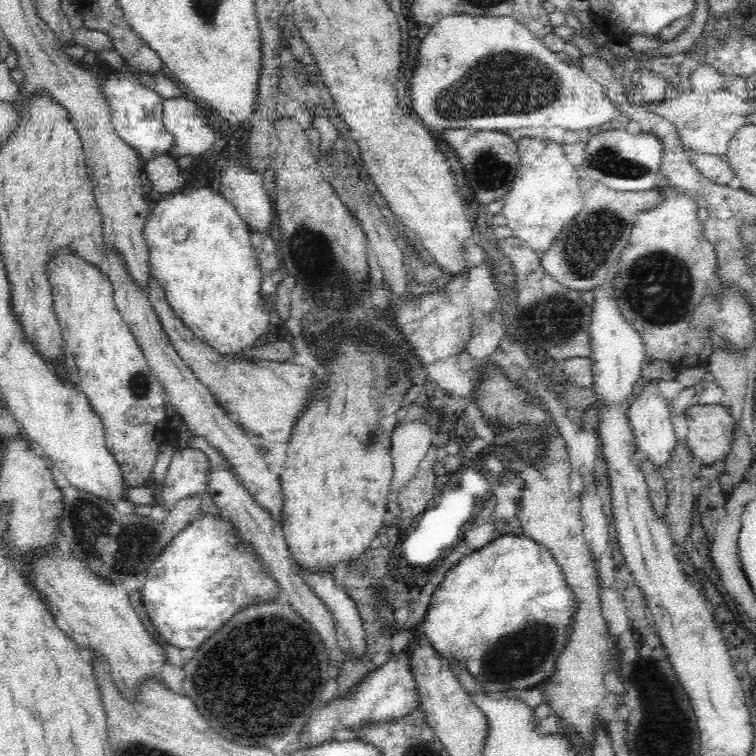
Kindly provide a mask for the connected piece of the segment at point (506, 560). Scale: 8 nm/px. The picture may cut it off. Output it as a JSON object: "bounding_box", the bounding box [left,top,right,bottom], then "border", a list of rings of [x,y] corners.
{"bounding_box":[416,533,577,694],"border":[[[507,533],[464,555],[452,570],[448,570],[416,631],[426,634],[444,659],[462,662],[485,690],[505,694],[514,689],[539,687],[554,674],[557,658],[571,640],[572,622],[577,609],[576,594],[566,582],[552,551],[528,536]]]}

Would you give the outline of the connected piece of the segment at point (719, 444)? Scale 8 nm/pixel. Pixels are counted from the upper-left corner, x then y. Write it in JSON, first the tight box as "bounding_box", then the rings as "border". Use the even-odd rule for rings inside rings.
{"bounding_box":[684,405,735,465],"border":[[[694,405],[684,414],[687,421],[688,434],[686,439],[690,443],[690,449],[694,451],[696,458],[700,458],[705,465],[711,465],[716,461],[722,461],[730,450],[735,427],[734,419],[728,409],[720,405]]]}

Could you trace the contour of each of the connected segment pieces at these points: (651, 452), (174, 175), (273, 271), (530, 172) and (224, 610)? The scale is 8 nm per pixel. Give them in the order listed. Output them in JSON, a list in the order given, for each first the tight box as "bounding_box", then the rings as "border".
[{"bounding_box":[626,380,677,472],"border":[[[650,380],[650,383],[638,394],[638,397],[630,401],[626,415],[633,434],[634,452],[638,452],[638,456],[642,458],[643,462],[649,462],[661,472],[661,469],[672,460],[677,436],[669,409],[669,401],[662,395],[658,383],[658,380]]]},{"bounding_box":[144,155,185,194],"border":[[[169,155],[160,156],[146,162],[144,172],[152,183],[154,192],[170,194],[184,189],[185,179],[176,160]]]},{"bounding_box":[250,233,283,296],"border":[[[250,233],[251,245],[261,272],[260,294],[269,296],[283,282],[277,245],[271,237]]]},{"bounding_box":[502,138,585,254],"border":[[[522,138],[517,142],[517,154],[519,157],[519,170],[513,179],[512,188],[504,198],[502,212],[506,217],[506,224],[514,233],[514,237],[528,244],[532,250],[539,254],[548,252],[560,237],[560,234],[576,214],[584,208],[585,200],[582,200],[582,191],[579,184],[583,176],[580,171],[568,162],[563,151],[563,146],[556,141],[543,143],[542,140]]]},{"bounding_box":[140,515,284,650],"border":[[[198,515],[197,517],[194,517],[193,521],[176,534],[172,539],[172,542],[168,543],[168,546],[164,548],[164,552],[158,556],[158,560],[156,560],[154,564],[150,564],[150,569],[145,576],[146,583],[140,592],[147,616],[164,641],[167,641],[170,645],[178,647],[179,649],[182,648],[182,650],[184,650],[184,648],[198,650],[198,648],[202,647],[213,635],[216,635],[216,632],[218,632],[224,624],[228,624],[232,616],[236,616],[236,614],[241,611],[259,605],[270,605],[271,603],[278,601],[279,598],[284,598],[277,581],[268,574],[266,565],[260,558],[260,555],[255,553],[251,543],[240,537],[240,535],[236,533],[236,527],[232,525],[230,521],[224,521],[220,515]]]}]

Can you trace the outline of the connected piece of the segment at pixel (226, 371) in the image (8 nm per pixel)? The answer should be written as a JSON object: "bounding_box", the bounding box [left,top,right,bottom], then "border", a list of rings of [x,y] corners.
{"bounding_box":[147,278,316,442],"border":[[[150,278],[147,296],[180,357],[208,387],[231,420],[256,440],[288,442],[296,417],[305,407],[305,400],[316,382],[312,370],[294,363],[294,360],[270,361],[260,357],[244,357],[244,352],[220,353],[207,342],[200,341],[188,325],[178,318],[166,300],[163,286],[153,278]]]}

